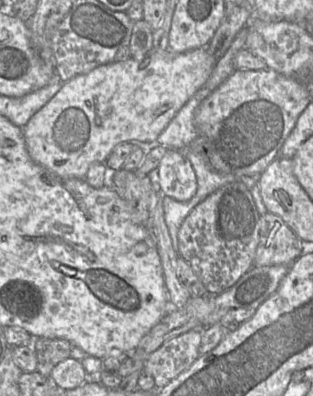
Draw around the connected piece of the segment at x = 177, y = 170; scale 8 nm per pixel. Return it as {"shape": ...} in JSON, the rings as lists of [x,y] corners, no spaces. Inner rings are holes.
{"shape":[[[168,149],[158,166],[159,191],[180,202],[190,200],[196,193],[195,172],[183,151]]]}

